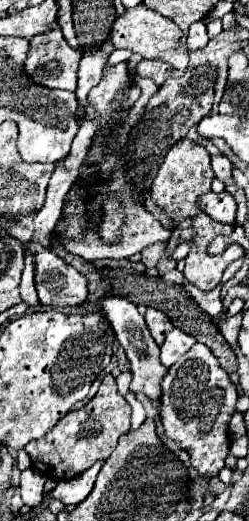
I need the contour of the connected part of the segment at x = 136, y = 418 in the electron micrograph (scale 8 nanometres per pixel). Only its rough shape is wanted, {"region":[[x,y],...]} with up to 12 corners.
{"region":[[129,391],[125,399],[132,408],[130,430],[146,419],[145,409]]}

